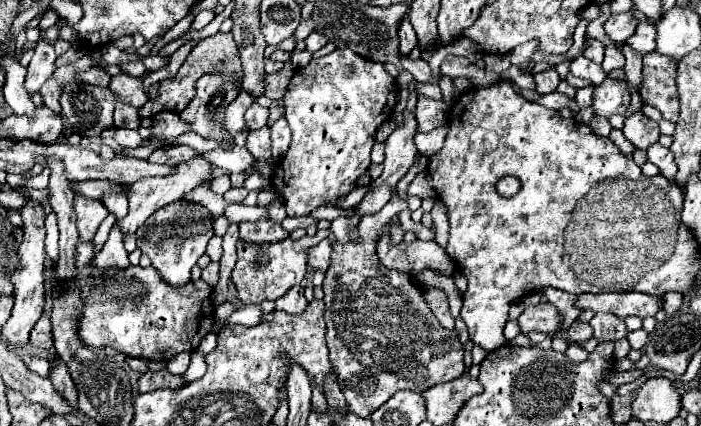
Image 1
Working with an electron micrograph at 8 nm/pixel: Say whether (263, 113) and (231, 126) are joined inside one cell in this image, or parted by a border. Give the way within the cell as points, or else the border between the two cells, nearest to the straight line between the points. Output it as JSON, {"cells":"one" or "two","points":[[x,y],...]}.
{"cells":"two","points":[[247,130],[244,115],[245,112],[256,101]]}

